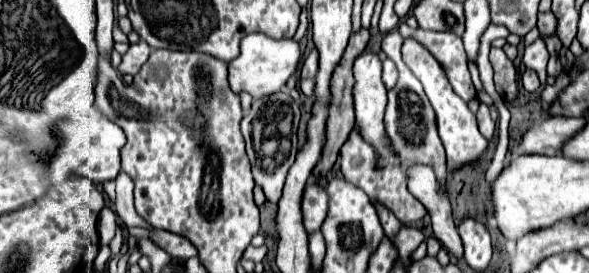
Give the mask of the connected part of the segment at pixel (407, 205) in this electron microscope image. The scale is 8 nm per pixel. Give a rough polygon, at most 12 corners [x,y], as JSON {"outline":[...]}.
{"outline":[[349,135],[345,181],[401,223],[425,217],[399,167],[377,169],[373,149]]}

